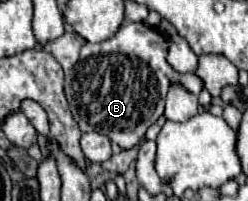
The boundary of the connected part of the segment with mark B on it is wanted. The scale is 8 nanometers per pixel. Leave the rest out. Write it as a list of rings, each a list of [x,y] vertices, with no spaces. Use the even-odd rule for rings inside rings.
[[[123,22],[119,32],[111,40],[97,42],[97,44],[87,42],[85,38],[81,38],[75,32],[65,32],[61,38],[45,44],[43,48],[49,54],[53,54],[53,58],[63,66],[65,96],[69,100],[71,112],[73,112],[81,132],[105,134],[125,150],[135,148],[141,142],[141,138],[145,136],[147,128],[151,124],[155,124],[159,116],[163,116],[165,96],[167,96],[171,82],[183,84],[195,96],[203,90],[203,82],[201,82],[201,78],[197,78],[195,72],[179,74],[169,66],[169,62],[167,62],[167,50],[169,50],[167,38],[143,22]]]

